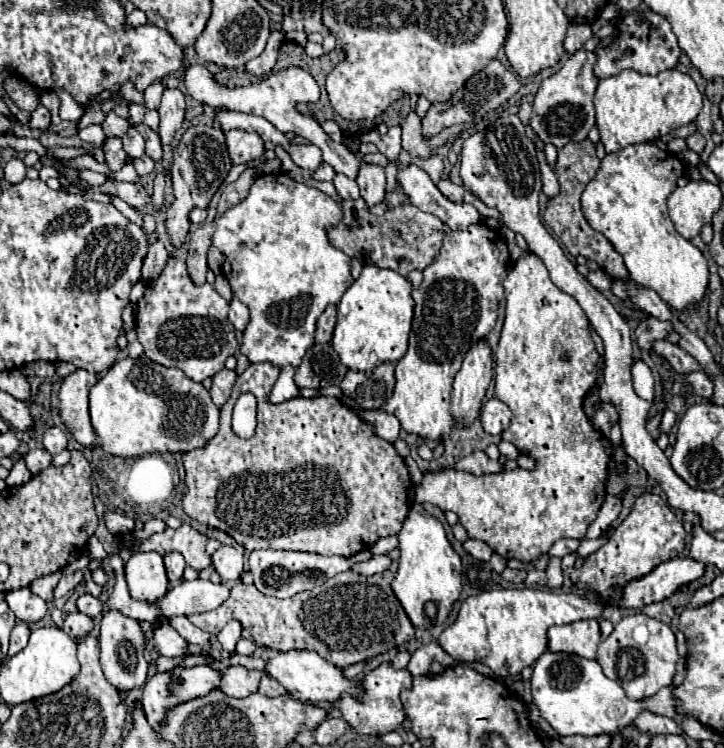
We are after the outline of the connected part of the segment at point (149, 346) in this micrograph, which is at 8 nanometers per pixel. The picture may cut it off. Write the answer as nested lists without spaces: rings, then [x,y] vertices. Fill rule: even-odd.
[[[170,256],[162,274],[148,288],[136,312],[136,334],[144,346],[144,354],[156,364],[184,370],[194,382],[202,382],[220,372],[226,358],[238,350],[236,330],[232,324],[226,324],[228,302],[214,286],[196,286],[188,276],[186,262],[178,256]]]

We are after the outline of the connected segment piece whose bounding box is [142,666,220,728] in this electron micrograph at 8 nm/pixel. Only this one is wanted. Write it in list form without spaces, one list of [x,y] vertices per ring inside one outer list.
[[[194,666],[194,668],[176,668],[168,674],[152,676],[144,686],[142,708],[146,720],[152,728],[164,718],[164,712],[176,704],[208,694],[218,688],[220,674],[210,666]]]

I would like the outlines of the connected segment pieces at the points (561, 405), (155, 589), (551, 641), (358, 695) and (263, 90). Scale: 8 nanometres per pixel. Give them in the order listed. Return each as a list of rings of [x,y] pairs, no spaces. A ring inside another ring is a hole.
[[[526,252],[524,256],[520,256],[514,264],[514,268],[508,272],[506,280],[504,280],[504,294],[506,294],[506,318],[504,318],[504,328],[502,328],[502,336],[500,336],[500,342],[498,342],[498,348],[496,348],[496,370],[494,370],[494,382],[496,382],[496,398],[502,400],[510,410],[512,410],[512,424],[508,430],[502,432],[502,440],[508,440],[512,442],[522,454],[528,454],[536,460],[536,468],[534,472],[528,472],[523,468],[516,468],[510,471],[503,471],[496,474],[485,474],[475,476],[462,470],[443,469],[442,472],[438,472],[438,478],[436,474],[424,474],[424,480],[420,482],[420,490],[416,488],[416,502],[430,502],[434,506],[438,506],[440,510],[452,510],[458,514],[458,520],[460,524],[466,528],[468,536],[470,538],[476,538],[476,540],[482,540],[486,542],[496,554],[500,554],[502,558],[510,560],[510,558],[516,558],[520,562],[532,562],[536,558],[540,558],[542,554],[546,554],[550,550],[550,546],[560,540],[560,538],[576,538],[576,540],[582,540],[586,536],[586,530],[588,526],[596,520],[598,516],[598,510],[606,498],[606,488],[604,488],[604,482],[606,482],[606,476],[608,476],[608,460],[610,460],[610,452],[612,452],[612,444],[608,438],[602,436],[602,432],[594,430],[594,426],[590,424],[590,420],[586,418],[584,414],[584,398],[586,394],[590,392],[590,388],[594,386],[596,382],[596,360],[598,360],[598,354],[596,354],[596,348],[594,348],[594,340],[590,336],[590,326],[588,326],[588,320],[586,320],[586,314],[582,312],[580,304],[566,292],[562,292],[552,280],[550,280],[550,274],[546,272],[546,266],[542,264],[542,260],[538,260],[538,256],[534,256],[534,252]],[[562,354],[568,354],[568,362],[562,360]]]
[[[158,552],[132,554],[124,566],[130,596],[142,602],[154,602],[168,592],[168,576]]]
[[[578,620],[564,626],[548,628],[548,650],[568,652],[582,658],[596,658],[600,638],[600,628],[596,620]]]
[[[308,650],[280,652],[278,656],[268,660],[266,674],[276,678],[288,690],[288,694],[294,696],[300,702],[310,702],[310,704],[330,702],[330,704],[334,704],[346,692],[350,692],[350,696],[354,696],[356,700],[362,700],[362,688],[358,688],[358,682],[352,680],[352,678],[346,678],[344,672],[338,666],[320,658],[316,652],[308,652]]]
[[[192,64],[192,66],[184,68],[184,84],[186,84],[188,94],[202,104],[208,104],[212,108],[224,108],[224,110],[254,114],[254,116],[266,118],[280,132],[294,132],[296,136],[306,138],[310,144],[316,144],[322,150],[324,162],[328,162],[336,172],[342,172],[342,174],[354,178],[358,172],[358,166],[362,164],[344,144],[334,142],[312,116],[304,116],[298,112],[298,108],[296,108],[298,102],[316,102],[320,96],[320,88],[318,88],[316,80],[302,68],[286,68],[286,70],[280,70],[276,74],[266,76],[264,80],[260,80],[256,84],[240,86],[240,88],[228,88],[224,84],[218,84],[206,66]]]

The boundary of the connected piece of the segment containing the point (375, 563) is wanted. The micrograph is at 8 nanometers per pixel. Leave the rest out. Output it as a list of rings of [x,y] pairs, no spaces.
[[[372,556],[372,558],[370,558],[370,560],[366,560],[366,562],[354,564],[354,566],[352,566],[352,570],[354,570],[354,572],[358,572],[358,574],[366,574],[366,576],[370,576],[370,574],[378,574],[378,572],[388,570],[388,568],[390,568],[390,564],[392,564],[390,556]]]

